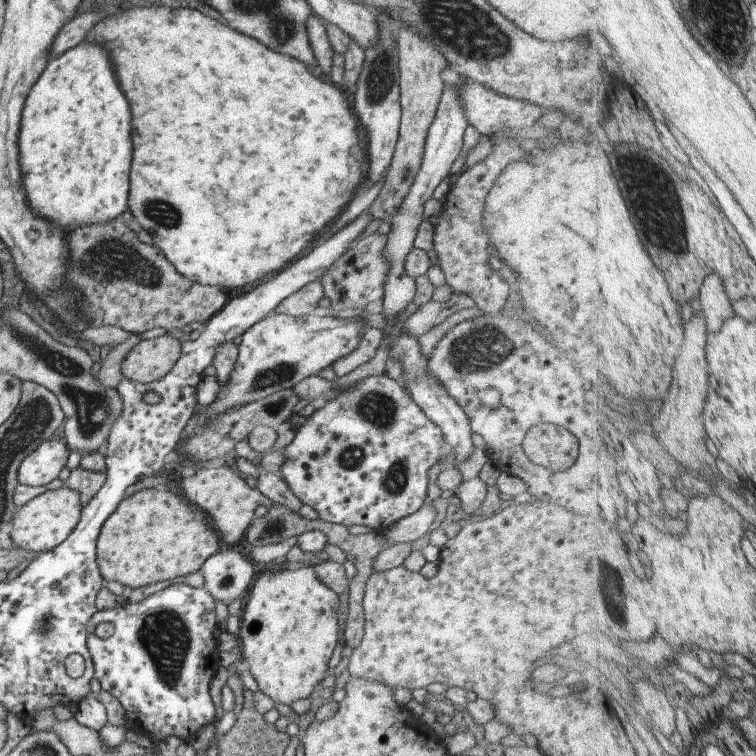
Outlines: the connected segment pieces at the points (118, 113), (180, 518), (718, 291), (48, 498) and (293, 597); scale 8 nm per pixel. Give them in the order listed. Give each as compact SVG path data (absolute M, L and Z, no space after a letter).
M78 44L50 60L40 82L26 98L20 126L20 164L24 170L26 198L36 214L72 231L82 224L112 222L128 207L132 164L132 114L120 90L110 52L102 44Z
M140 489L124 497L102 524L96 542L96 560L106 583L114 581L139 588L200 572L202 564L218 550L218 542L207 519L196 520L196 510L178 492Z
M717 272L706 276L699 297L708 334L722 332L728 320L738 317L733 310L734 300L726 292L724 278Z
M65 486L57 490L48 490L22 505L11 522L10 538L16 548L28 552L46 552L56 548L68 538L68 535L80 522L84 501L80 494Z
M298 566L295 570L292 568L281 569L278 571L264 571L263 573L257 575L256 582L246 598L246 608L244 612L241 613L241 626L240 632L238 634L238 641L241 646L241 656L244 660L248 662L250 666L250 672L256 680L260 691L270 697L274 704L284 704L291 706L293 702L298 700L304 700L304 698L309 698L311 694L316 690L316 687L320 687L322 680L324 680L326 672L329 669L329 661L332 657L332 651L336 646L338 640L338 609L340 608L340 598L334 590L330 590L324 582L320 582L318 576L314 576L314 568L310 566Z

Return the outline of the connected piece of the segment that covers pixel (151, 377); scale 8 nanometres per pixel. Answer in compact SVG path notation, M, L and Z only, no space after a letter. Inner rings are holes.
M174 333L140 341L123 359L122 377L140 384L150 384L164 378L180 358L181 342Z

